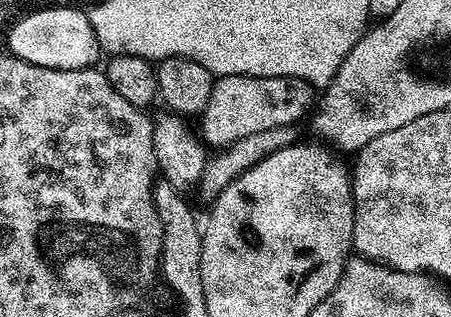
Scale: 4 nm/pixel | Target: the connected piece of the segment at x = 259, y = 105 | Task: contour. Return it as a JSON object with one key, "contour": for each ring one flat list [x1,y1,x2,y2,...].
{"contour":[[224,74,216,81,209,96,209,104,201,115,202,141,212,147,215,145,215,148,224,148,241,137,252,135,253,132,268,131,269,128,278,128,281,125,296,125,299,122,298,118,307,109,312,109,311,93,313,87,310,82]]}

